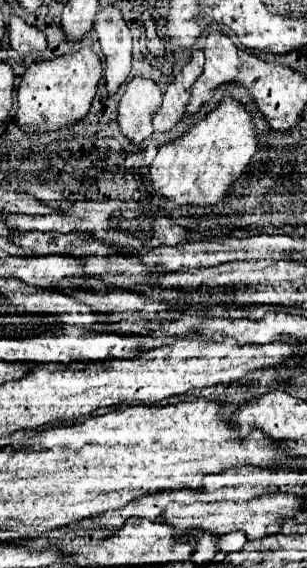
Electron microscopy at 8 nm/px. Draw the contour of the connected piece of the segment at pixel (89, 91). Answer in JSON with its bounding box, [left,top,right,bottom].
[18,41,102,131]

